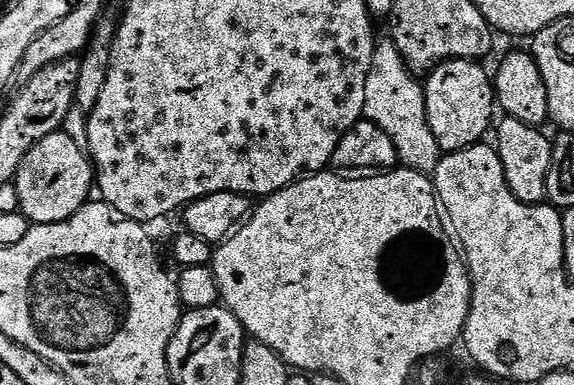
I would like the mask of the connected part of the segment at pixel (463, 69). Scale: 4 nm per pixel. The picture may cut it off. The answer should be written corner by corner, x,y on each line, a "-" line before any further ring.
453,58
451,62
439,64
425,79
428,128
432,128
432,136
436,136
436,144
440,144
443,155
479,145
495,125
494,83
491,71
482,66
485,65
478,60

